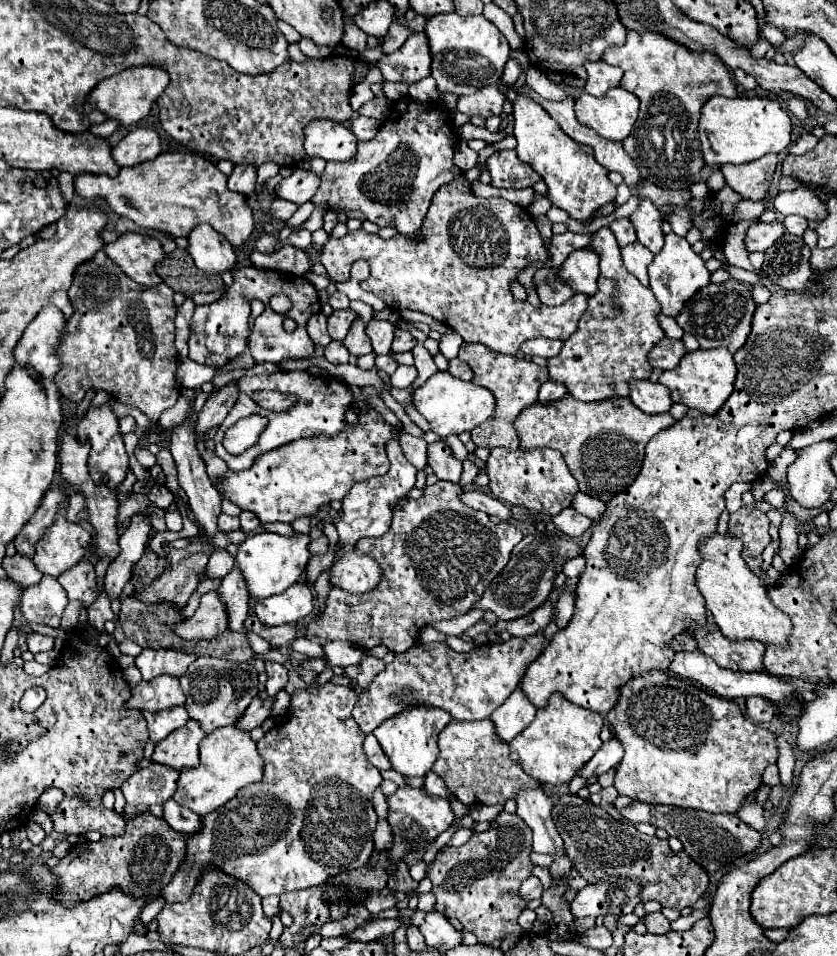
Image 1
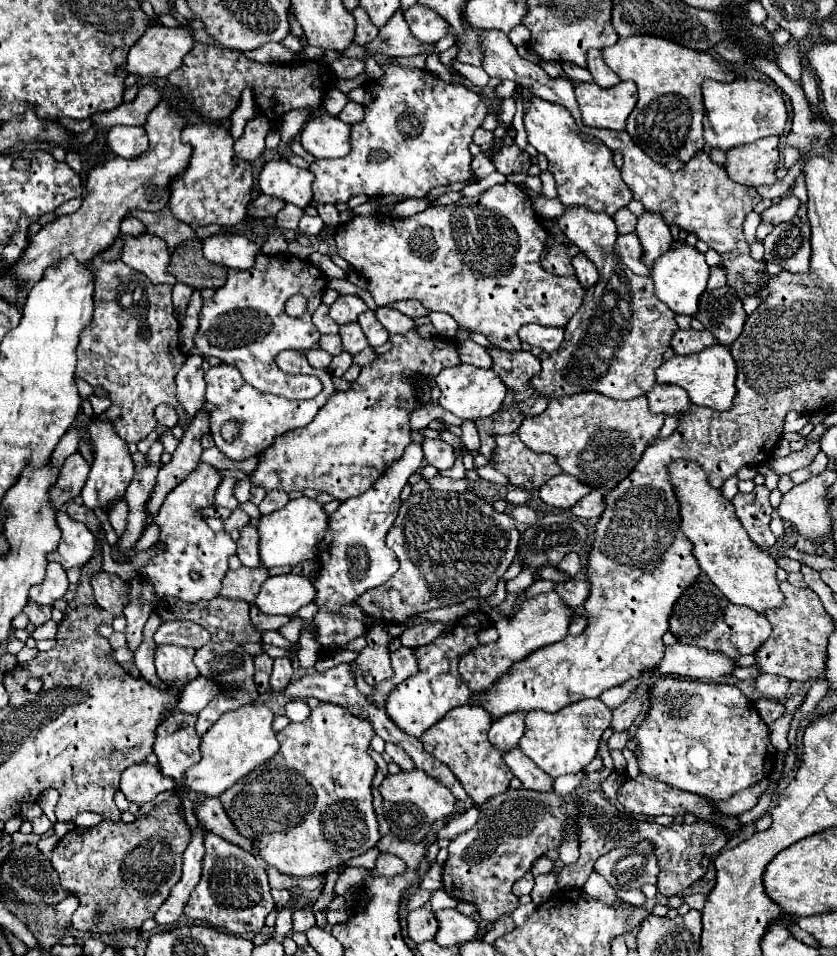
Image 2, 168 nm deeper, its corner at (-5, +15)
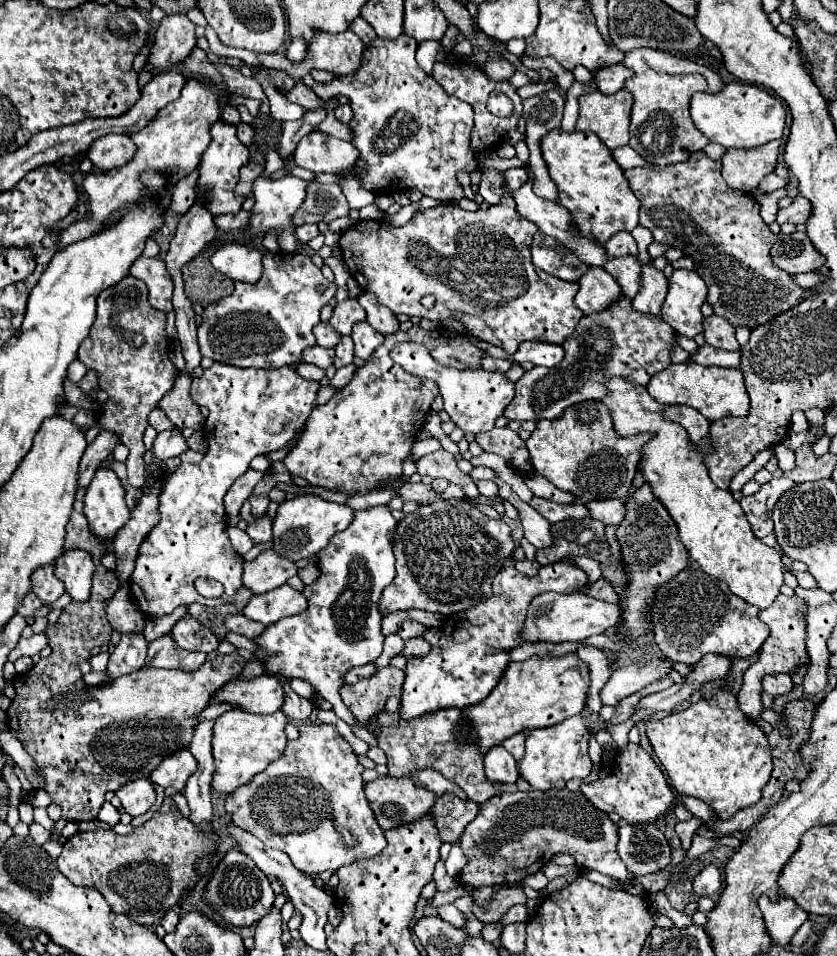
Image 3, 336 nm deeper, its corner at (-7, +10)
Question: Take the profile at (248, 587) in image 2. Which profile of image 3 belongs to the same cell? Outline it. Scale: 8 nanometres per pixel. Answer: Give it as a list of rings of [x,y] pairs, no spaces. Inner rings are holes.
[[[273,549],[263,551],[255,561],[243,565],[243,585],[253,593],[265,593],[297,575],[297,565]]]

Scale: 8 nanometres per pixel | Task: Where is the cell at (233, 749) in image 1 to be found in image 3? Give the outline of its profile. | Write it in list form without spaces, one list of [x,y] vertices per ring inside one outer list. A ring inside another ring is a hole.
[[[231,709],[223,713],[213,727],[213,757],[215,757],[215,775],[213,789],[221,793],[231,793],[237,787],[249,783],[253,775],[261,773],[271,761],[281,757],[287,745],[285,737],[287,717],[283,711],[275,711],[271,715],[247,713],[243,709]]]

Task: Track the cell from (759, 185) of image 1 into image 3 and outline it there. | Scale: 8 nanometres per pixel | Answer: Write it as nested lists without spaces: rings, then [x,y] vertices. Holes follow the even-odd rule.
[[[769,141],[761,147],[753,149],[729,149],[723,155],[723,179],[731,189],[739,189],[743,193],[751,193],[757,189],[761,179],[769,173],[773,173],[777,165],[781,141]]]

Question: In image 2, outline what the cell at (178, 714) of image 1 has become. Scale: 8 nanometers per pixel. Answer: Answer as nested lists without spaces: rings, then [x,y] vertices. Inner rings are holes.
[[[203,676],[191,680],[191,684],[187,684],[187,688],[181,690],[179,700],[177,700],[177,712],[185,712],[185,714],[199,714],[205,704],[215,698],[215,692],[219,692],[219,688],[215,688],[215,684],[211,684],[211,680],[203,680]]]

